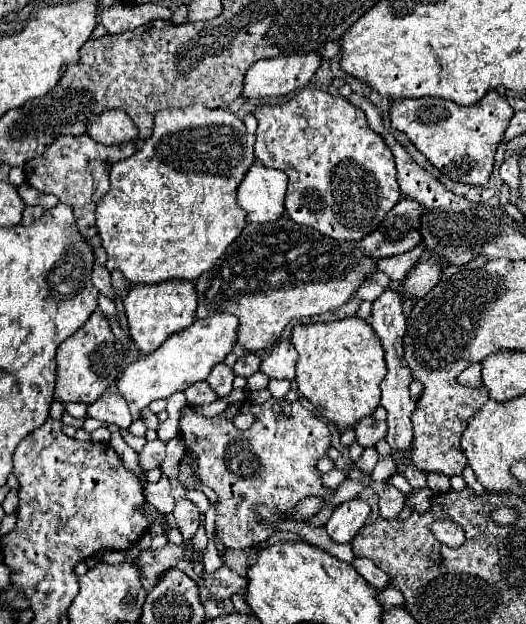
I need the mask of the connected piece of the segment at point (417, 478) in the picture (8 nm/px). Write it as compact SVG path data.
M398 457L398 471L406 475L406 479L410 479L410 485L412 489L420 489L420 487L426 487L426 473L424 471L418 471L414 469L412 465L404 463L400 457Z

